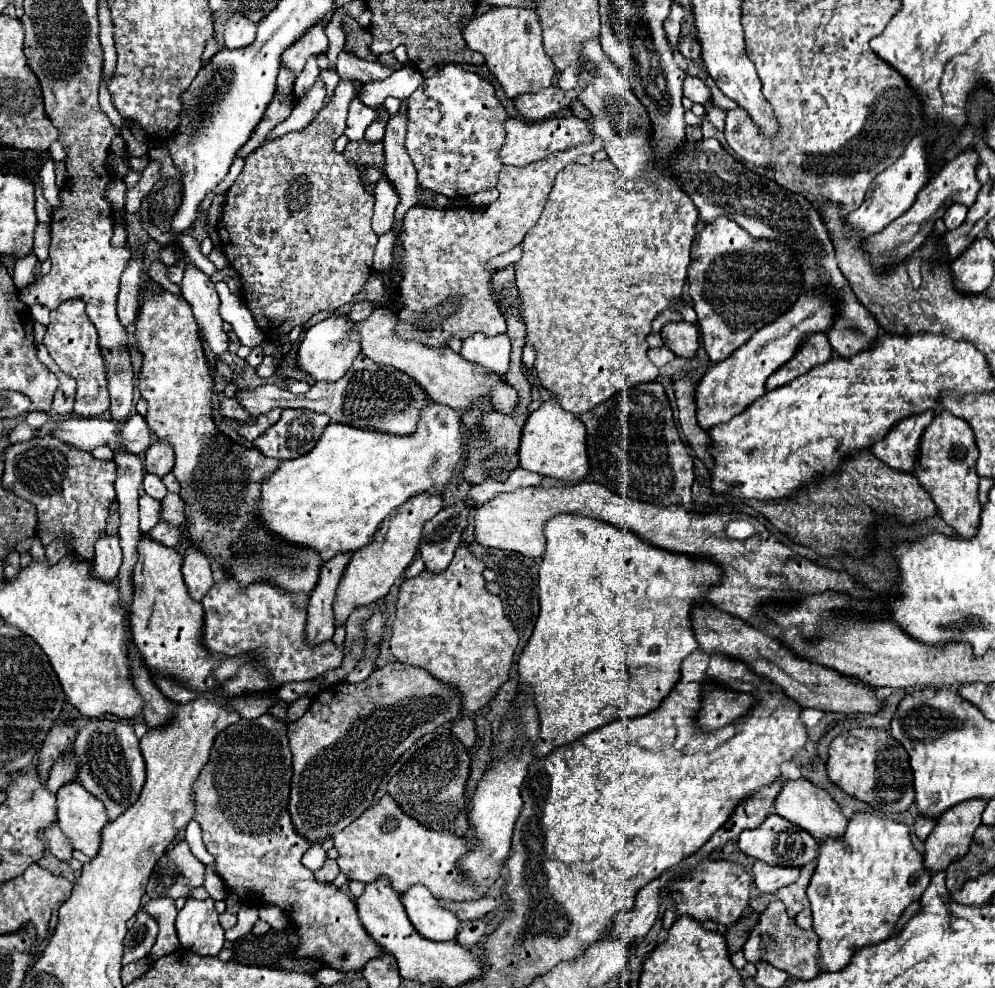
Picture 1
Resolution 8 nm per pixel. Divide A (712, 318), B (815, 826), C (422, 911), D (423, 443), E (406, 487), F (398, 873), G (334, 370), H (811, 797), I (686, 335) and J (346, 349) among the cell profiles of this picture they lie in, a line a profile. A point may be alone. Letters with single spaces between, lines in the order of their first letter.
A
B H
C
D E
F
G J
I

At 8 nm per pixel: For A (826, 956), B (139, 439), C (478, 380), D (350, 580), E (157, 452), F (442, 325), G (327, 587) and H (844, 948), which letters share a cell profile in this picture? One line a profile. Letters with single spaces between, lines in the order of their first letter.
A H
B
C
D
E
F
G

